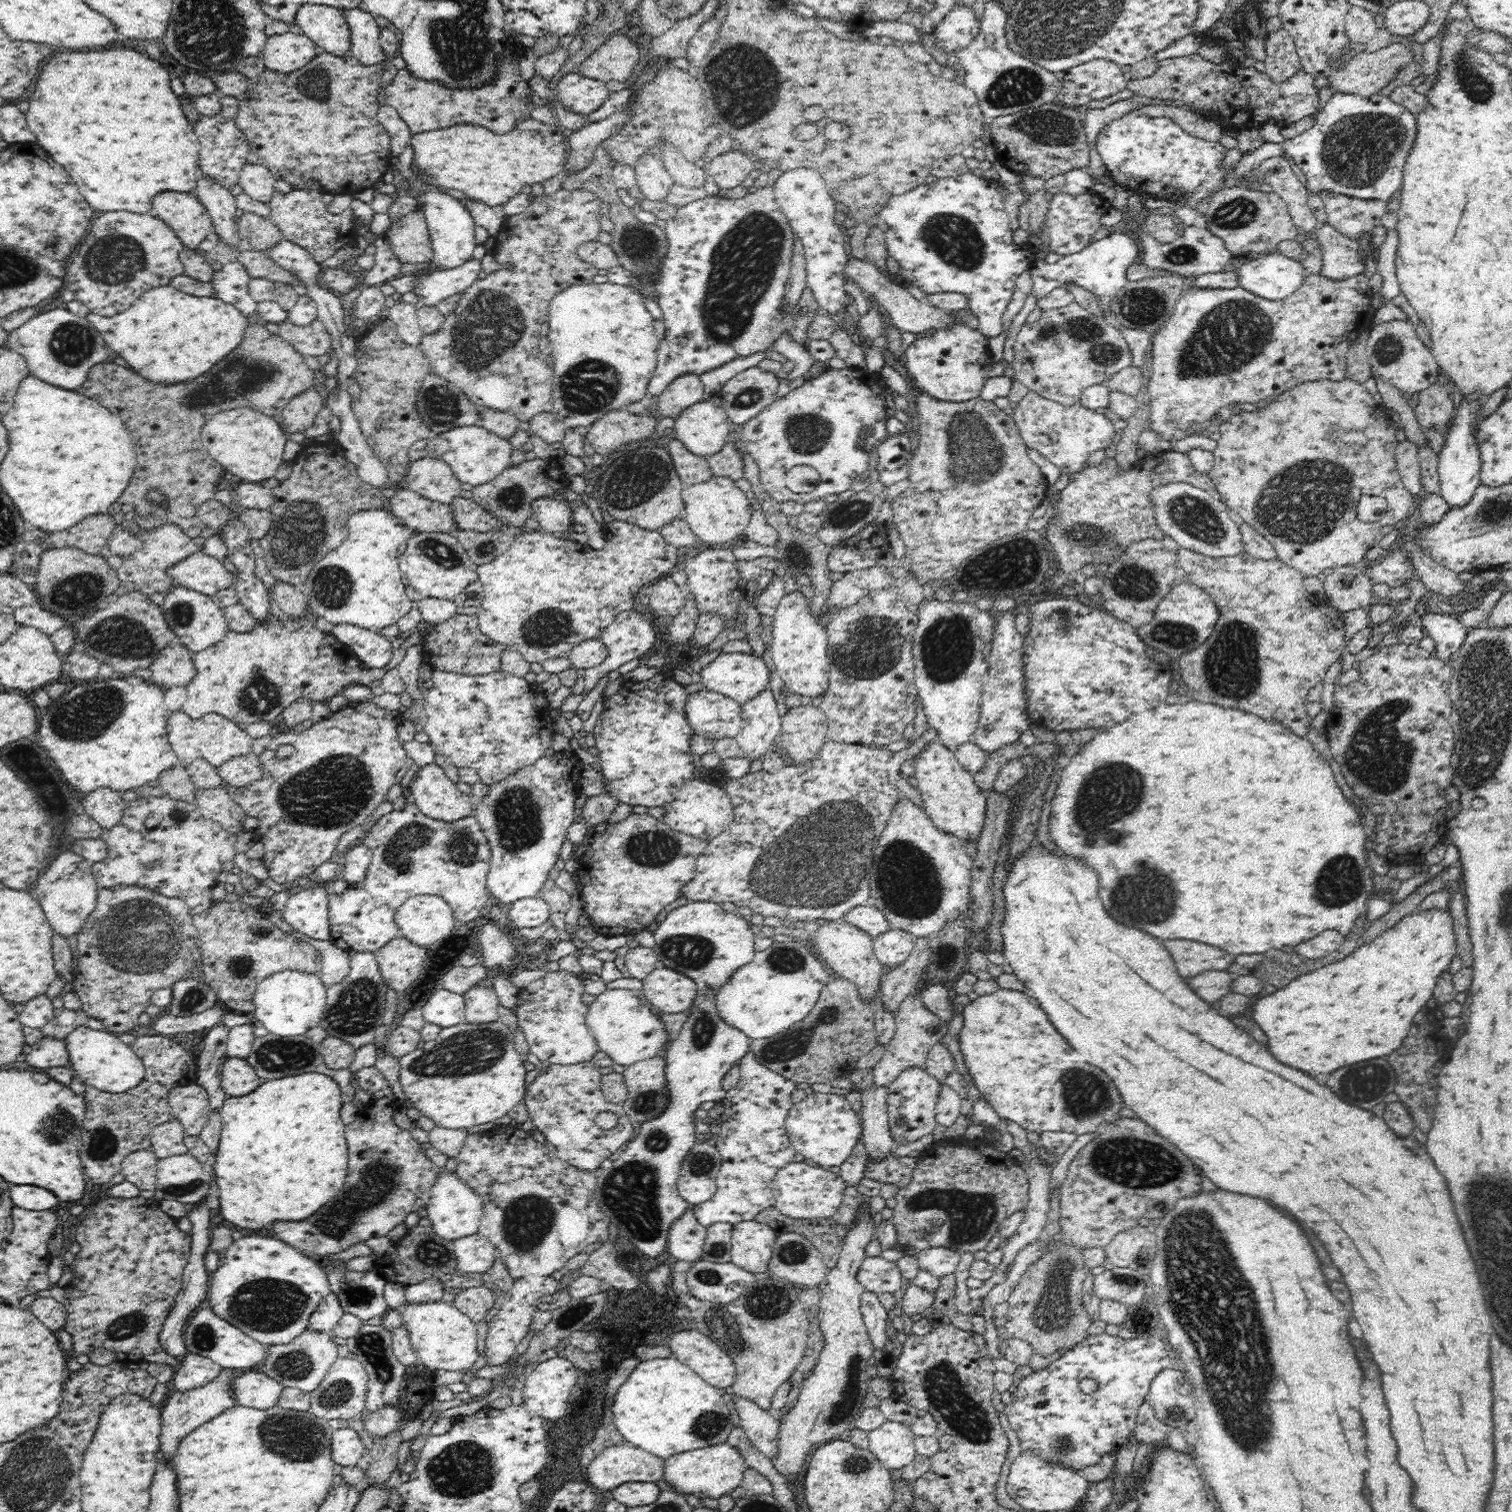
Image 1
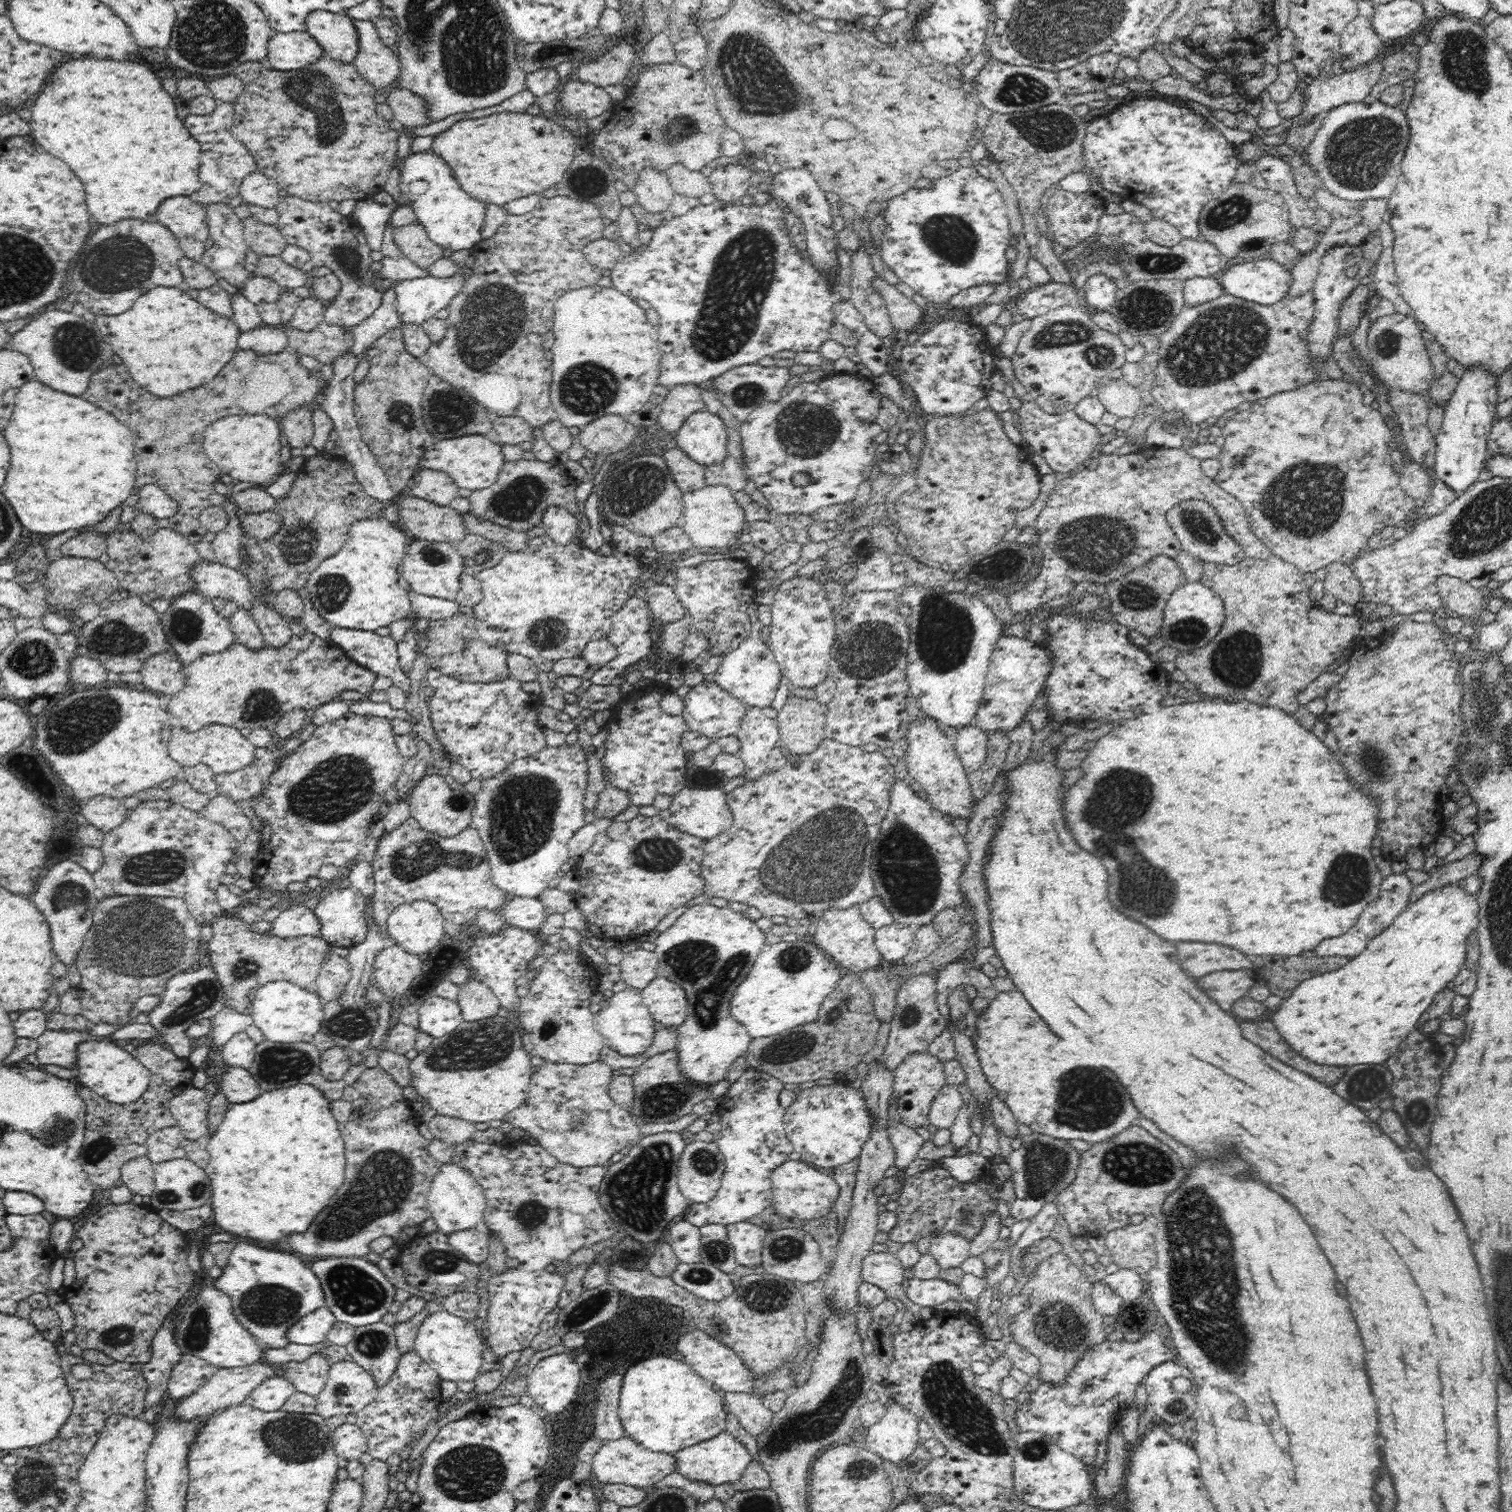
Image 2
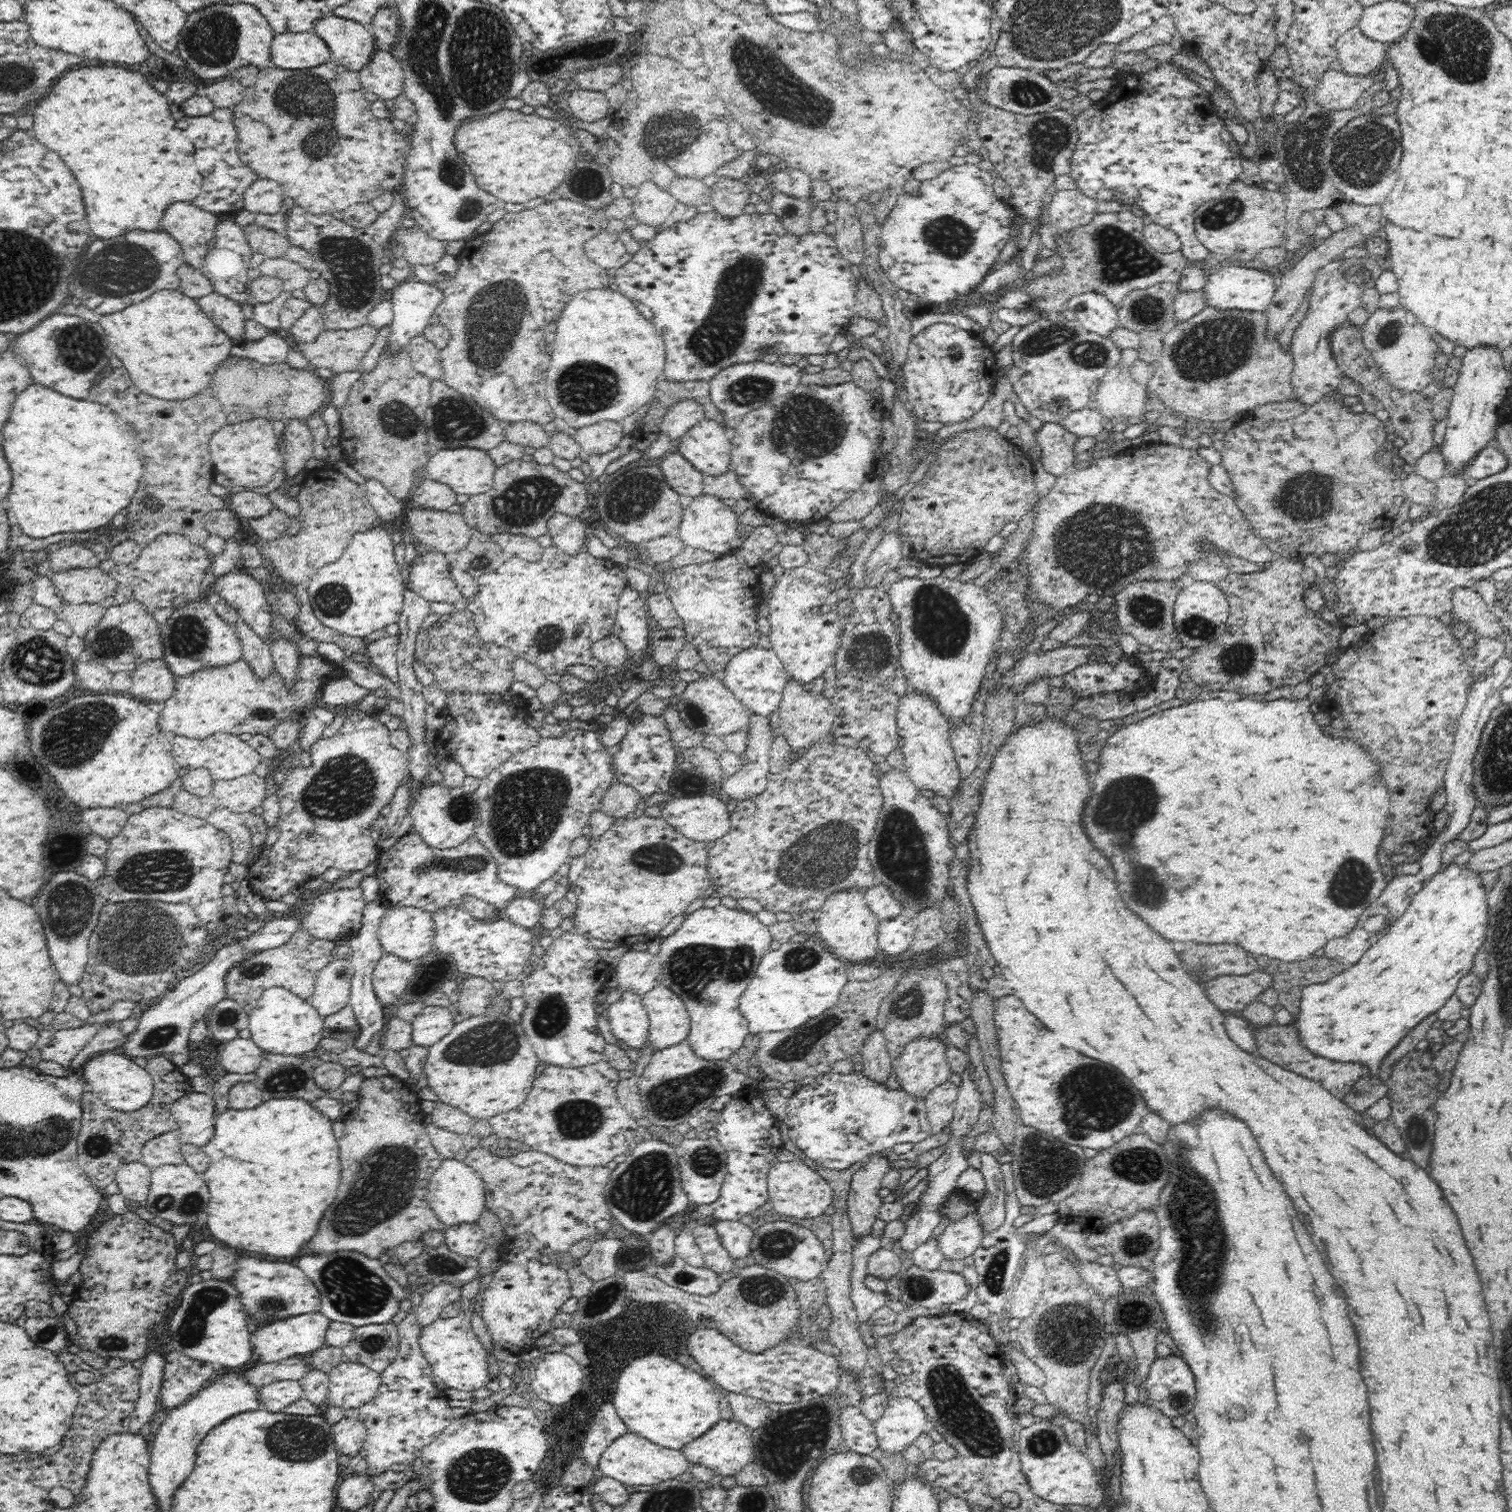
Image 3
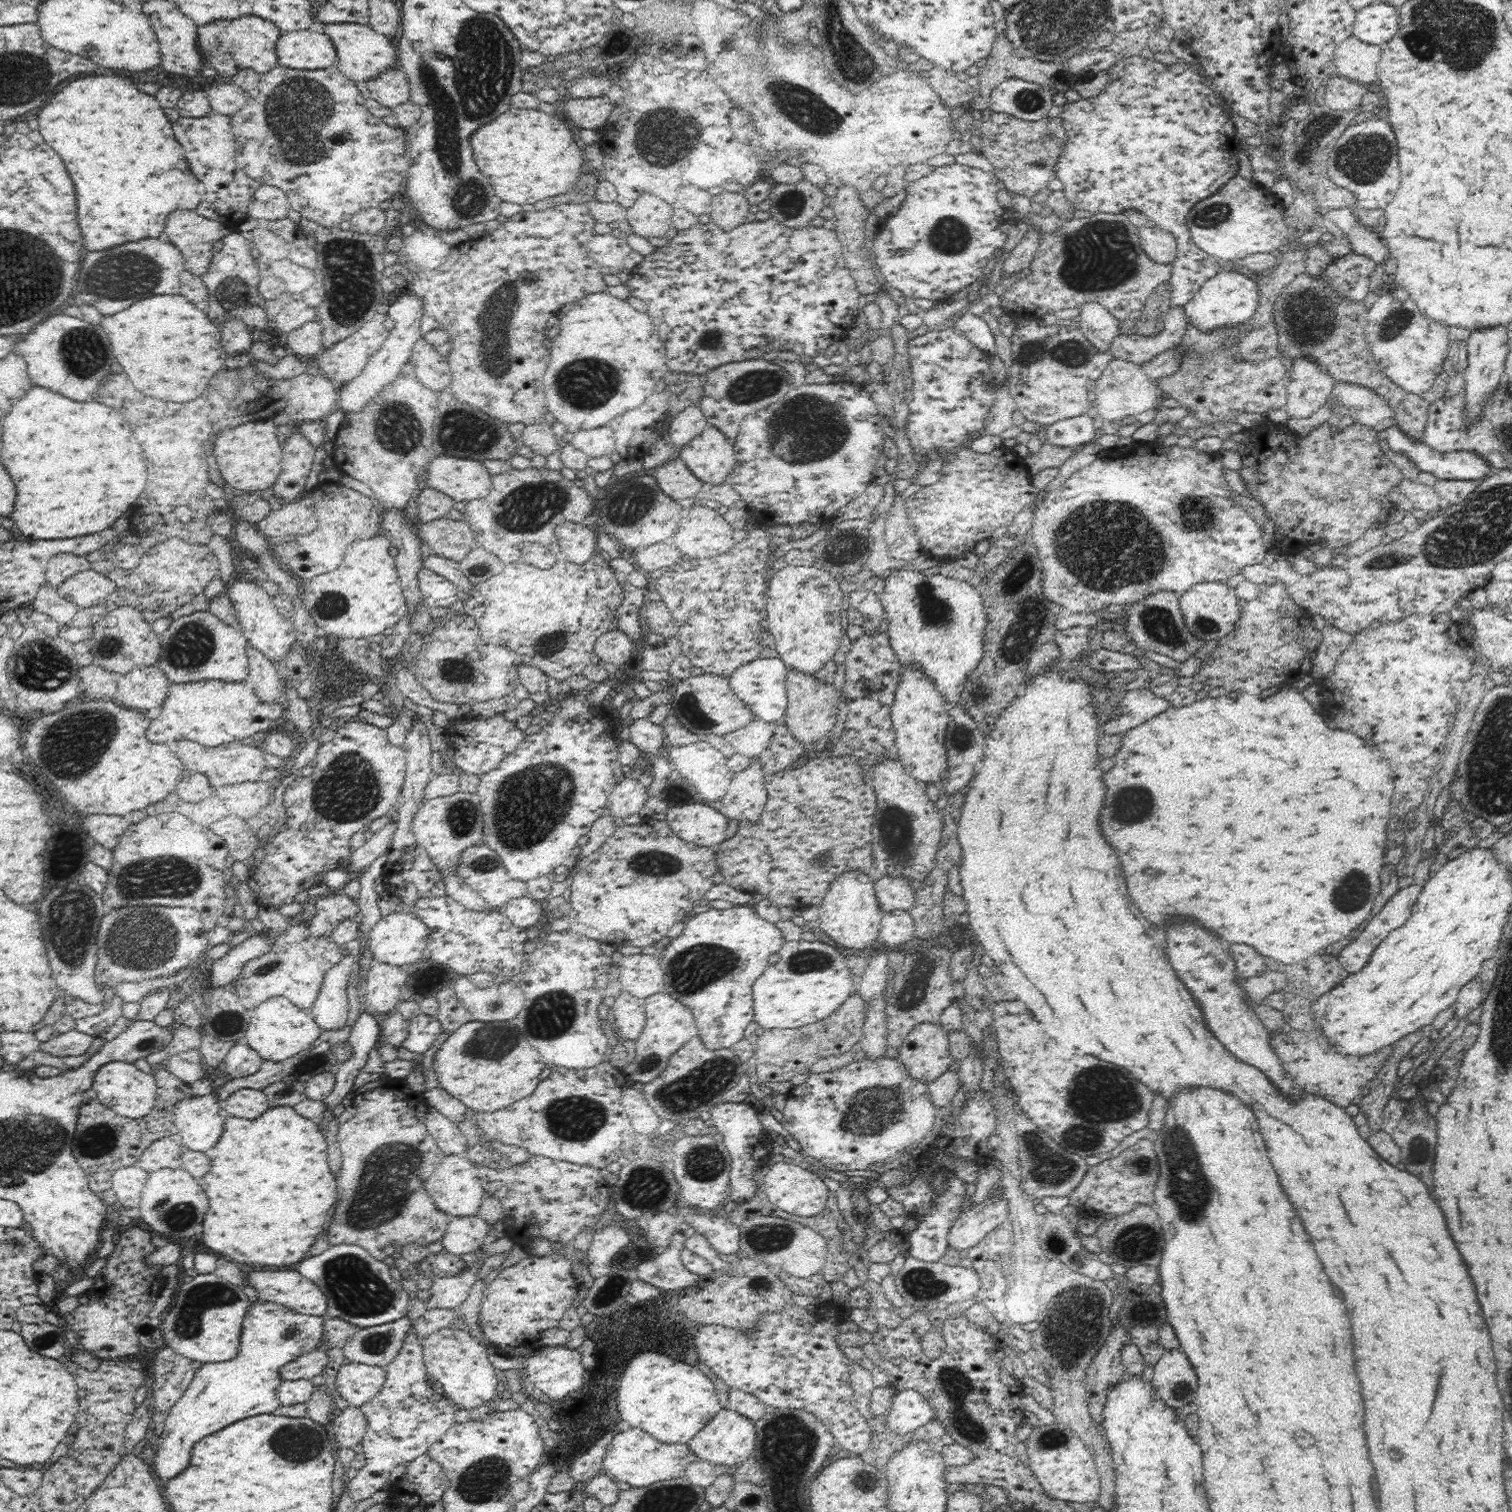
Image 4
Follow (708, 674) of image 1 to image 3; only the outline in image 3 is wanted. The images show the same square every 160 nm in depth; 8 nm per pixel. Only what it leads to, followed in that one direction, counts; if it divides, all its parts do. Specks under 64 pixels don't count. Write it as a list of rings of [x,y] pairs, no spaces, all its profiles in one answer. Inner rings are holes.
[[[756,646],[744,649],[736,654],[726,665],[720,679],[730,689],[730,692],[742,701],[744,706],[750,708],[752,714],[770,717],[772,712],[778,710],[783,690],[788,682],[788,673],[772,649]]]

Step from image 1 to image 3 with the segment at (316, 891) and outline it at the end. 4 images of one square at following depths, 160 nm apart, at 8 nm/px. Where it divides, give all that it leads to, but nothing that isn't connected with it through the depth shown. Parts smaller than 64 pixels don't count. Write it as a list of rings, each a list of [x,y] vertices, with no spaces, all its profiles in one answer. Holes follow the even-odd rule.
[[[292,912],[282,919],[268,920],[264,918],[264,925],[257,931],[248,934],[243,939],[230,943],[217,950],[202,970],[187,975],[175,986],[173,990],[167,990],[158,999],[157,1003],[144,1010],[136,1029],[127,1033],[127,1042],[118,1048],[118,1052],[124,1057],[150,1059],[158,1055],[170,1057],[173,1063],[181,1068],[188,1063],[191,1056],[189,1035],[192,1024],[203,1021],[206,1014],[218,1003],[227,997],[226,976],[236,965],[251,959],[252,955],[263,950],[270,950],[288,942],[289,938],[301,928],[301,916]]]

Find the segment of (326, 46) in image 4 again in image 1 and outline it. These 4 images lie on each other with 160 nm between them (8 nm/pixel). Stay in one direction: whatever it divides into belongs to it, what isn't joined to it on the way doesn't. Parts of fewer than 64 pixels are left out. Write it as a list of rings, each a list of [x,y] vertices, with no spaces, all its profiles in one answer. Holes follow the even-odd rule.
[[[292,30],[268,37],[262,58],[268,70],[287,74],[312,62],[319,52],[308,36]]]

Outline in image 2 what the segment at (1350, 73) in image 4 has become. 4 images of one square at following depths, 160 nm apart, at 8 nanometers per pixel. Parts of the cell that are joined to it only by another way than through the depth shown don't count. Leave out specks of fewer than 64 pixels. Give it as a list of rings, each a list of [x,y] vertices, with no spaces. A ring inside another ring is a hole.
[[[1360,15],[1355,20],[1352,20],[1340,34],[1340,47],[1337,56],[1347,60],[1345,65],[1345,69],[1347,70],[1352,67],[1358,68],[1380,59],[1380,53],[1387,46],[1382,43],[1377,32],[1373,30],[1371,20]]]

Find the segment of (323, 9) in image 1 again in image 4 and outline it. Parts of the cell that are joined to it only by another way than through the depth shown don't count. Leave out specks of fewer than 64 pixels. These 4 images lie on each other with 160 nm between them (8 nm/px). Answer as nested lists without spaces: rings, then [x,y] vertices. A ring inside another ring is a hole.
[[[342,23],[342,24],[328,24],[328,26],[321,26],[320,28],[334,43],[337,53],[336,66],[340,69],[348,79],[359,85],[364,85],[370,80],[376,80],[382,72],[398,67],[396,40],[386,37],[385,35],[375,32],[370,26],[355,23]]]

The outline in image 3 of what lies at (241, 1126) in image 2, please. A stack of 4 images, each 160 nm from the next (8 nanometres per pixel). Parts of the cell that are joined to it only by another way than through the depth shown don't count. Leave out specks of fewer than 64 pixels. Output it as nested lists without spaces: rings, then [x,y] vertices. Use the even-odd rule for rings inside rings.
[[[288,1097],[264,1101],[254,1110],[218,1113],[214,1138],[202,1149],[210,1156],[210,1168],[202,1180],[210,1188],[208,1230],[216,1240],[238,1246],[246,1252],[268,1254],[276,1258],[294,1258],[302,1246],[318,1232],[326,1208],[334,1202],[340,1184],[338,1144],[332,1134],[332,1122],[308,1105],[307,1100]]]

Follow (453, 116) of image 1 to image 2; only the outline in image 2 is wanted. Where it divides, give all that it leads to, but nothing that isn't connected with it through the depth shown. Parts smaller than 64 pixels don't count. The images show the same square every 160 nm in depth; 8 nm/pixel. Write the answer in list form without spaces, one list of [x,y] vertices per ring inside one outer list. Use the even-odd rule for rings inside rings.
[[[402,87],[395,88],[387,96],[387,104],[392,109],[393,116],[401,122],[406,128],[414,126],[428,126],[430,119],[426,115],[426,103],[424,99],[410,90]]]

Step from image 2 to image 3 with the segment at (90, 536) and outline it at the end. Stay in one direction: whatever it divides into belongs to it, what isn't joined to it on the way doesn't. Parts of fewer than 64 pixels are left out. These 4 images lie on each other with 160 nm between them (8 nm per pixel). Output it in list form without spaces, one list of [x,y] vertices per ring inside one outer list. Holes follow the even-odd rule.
[[[65,545],[56,550],[56,552],[50,553],[50,556],[50,574],[99,566],[96,554],[92,550],[88,550],[88,548],[80,545]]]

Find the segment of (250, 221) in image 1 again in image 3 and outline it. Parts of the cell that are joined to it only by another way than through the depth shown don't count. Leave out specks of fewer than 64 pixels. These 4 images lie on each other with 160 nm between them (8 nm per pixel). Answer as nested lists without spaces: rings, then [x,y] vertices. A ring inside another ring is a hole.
[[[255,222],[243,226],[243,231],[246,233],[247,241],[252,246],[252,250],[266,254],[268,258],[285,256],[286,250],[289,249],[286,235],[261,227]]]

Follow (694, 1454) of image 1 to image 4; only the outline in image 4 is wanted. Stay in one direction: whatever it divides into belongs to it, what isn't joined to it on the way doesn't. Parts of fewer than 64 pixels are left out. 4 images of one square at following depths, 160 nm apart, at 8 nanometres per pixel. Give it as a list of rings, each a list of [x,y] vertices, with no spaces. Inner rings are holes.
[[[722,1408],[700,1432],[696,1433],[694,1438],[690,1439],[688,1446],[698,1455],[699,1460],[712,1463],[720,1471],[730,1472],[731,1469],[752,1457],[756,1439],[757,1432],[753,1420],[732,1409]]]

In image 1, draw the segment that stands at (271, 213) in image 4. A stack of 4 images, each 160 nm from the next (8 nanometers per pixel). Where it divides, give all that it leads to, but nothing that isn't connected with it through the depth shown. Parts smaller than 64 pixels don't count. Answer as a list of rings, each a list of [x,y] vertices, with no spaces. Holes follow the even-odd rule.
[[[246,164],[239,174],[239,186],[250,198],[269,203],[276,192],[274,184],[277,178],[266,166],[258,164]]]

